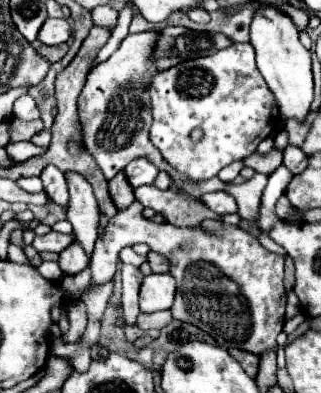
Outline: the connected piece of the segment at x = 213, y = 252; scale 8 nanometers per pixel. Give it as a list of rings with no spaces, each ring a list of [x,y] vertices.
[[[134,201],[130,209],[118,211],[114,217],[102,217],[102,231],[98,237],[98,245],[94,249],[94,257],[90,263],[90,285],[86,289],[104,285],[112,281],[116,273],[116,255],[120,249],[136,245],[138,241],[150,245],[152,251],[164,255],[170,261],[170,275],[176,279],[176,297],[170,313],[174,319],[190,321],[198,329],[206,331],[216,343],[224,349],[236,347],[248,353],[260,355],[266,349],[276,349],[276,335],[282,331],[284,325],[284,307],[286,307],[286,293],[284,293],[284,257],[266,251],[260,241],[240,227],[232,227],[220,221],[204,221],[198,229],[188,227],[174,227],[170,223],[154,223],[142,217],[142,203]]]

